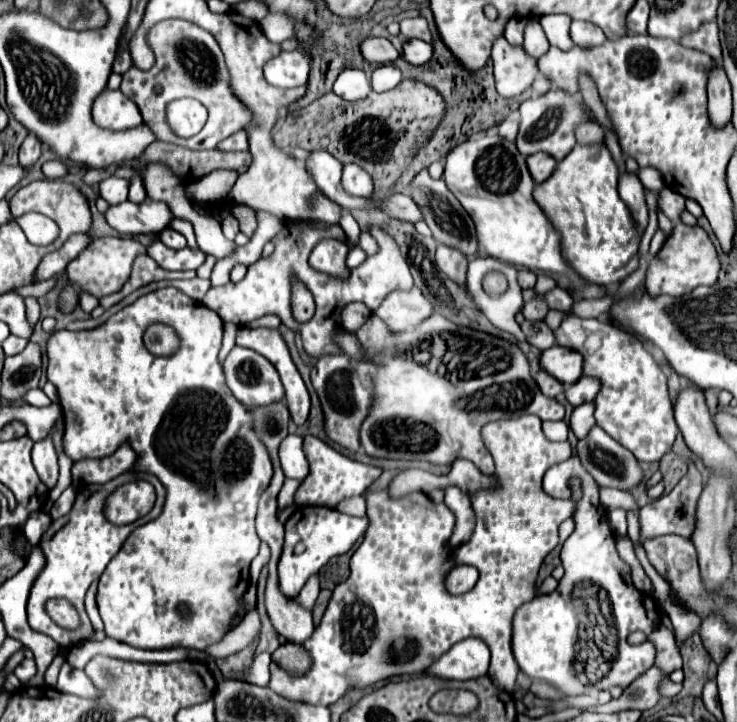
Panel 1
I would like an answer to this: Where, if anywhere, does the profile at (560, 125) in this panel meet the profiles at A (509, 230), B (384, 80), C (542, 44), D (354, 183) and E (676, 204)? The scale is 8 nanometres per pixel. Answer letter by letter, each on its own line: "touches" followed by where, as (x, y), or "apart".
A: touches (518, 150)
B: apart
C: apart
D: apart
E: apart

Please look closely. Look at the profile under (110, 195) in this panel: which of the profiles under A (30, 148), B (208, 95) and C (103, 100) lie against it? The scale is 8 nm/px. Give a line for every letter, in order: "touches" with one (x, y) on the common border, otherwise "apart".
A: apart
B: apart
C: apart

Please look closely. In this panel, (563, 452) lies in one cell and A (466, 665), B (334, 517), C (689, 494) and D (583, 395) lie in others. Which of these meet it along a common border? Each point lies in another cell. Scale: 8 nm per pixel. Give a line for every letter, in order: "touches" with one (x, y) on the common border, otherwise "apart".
A: touches (458, 642)
B: touches (368, 525)
C: apart
D: apart

